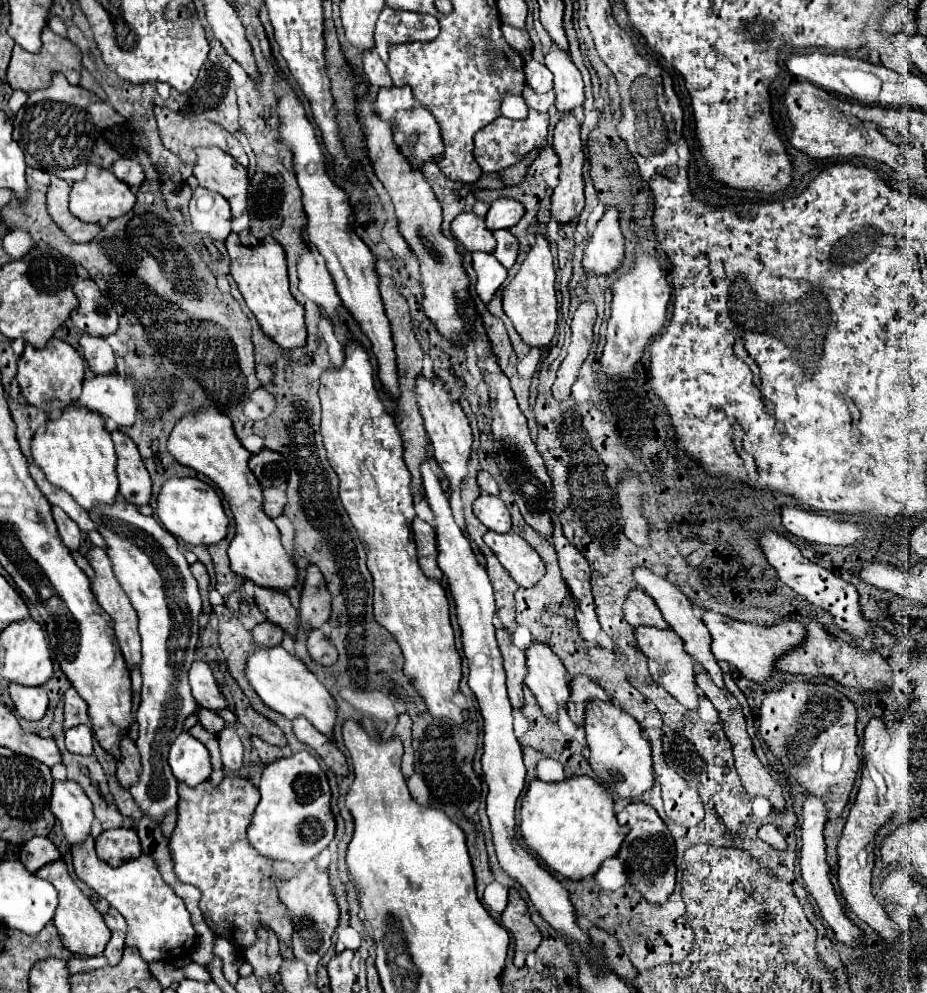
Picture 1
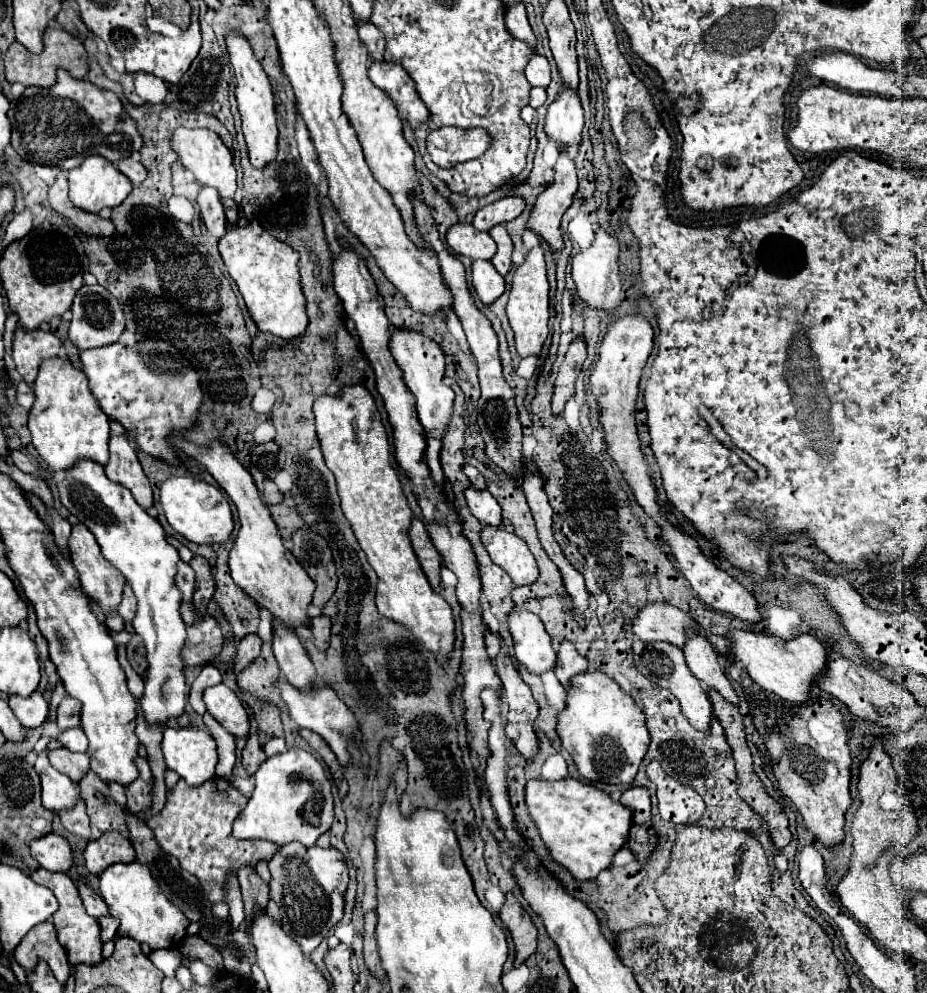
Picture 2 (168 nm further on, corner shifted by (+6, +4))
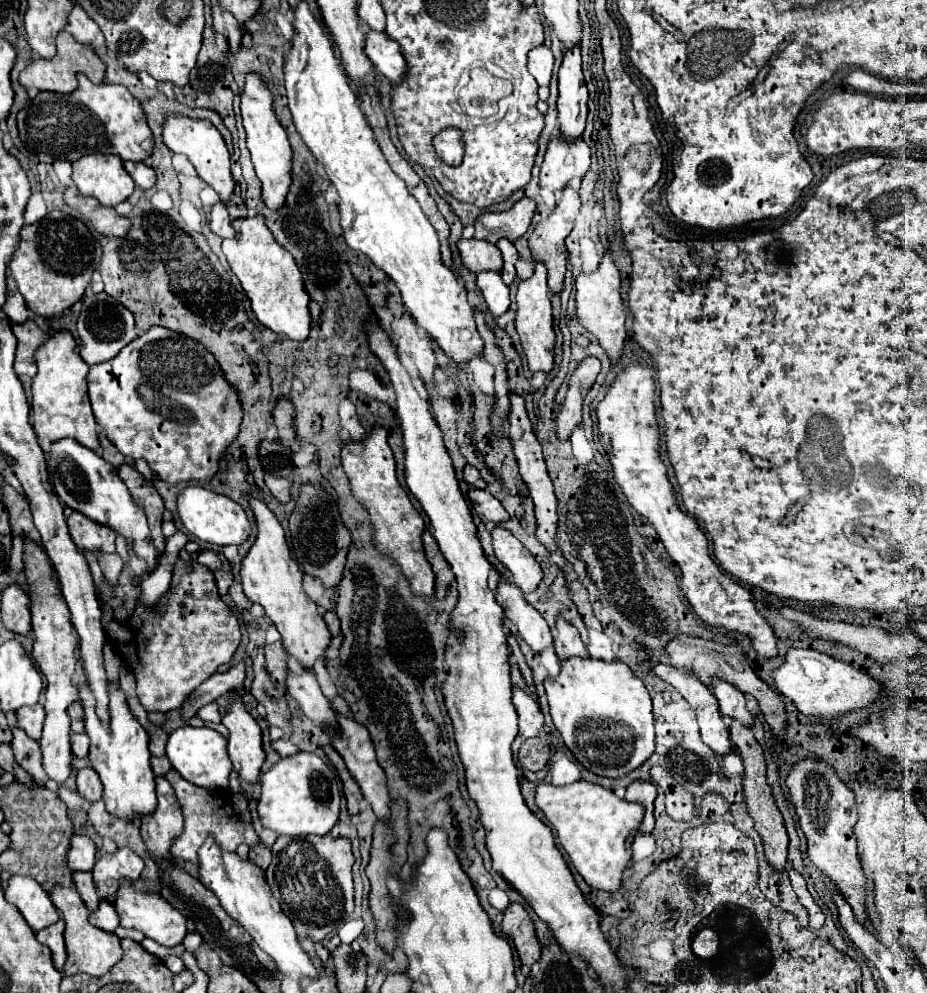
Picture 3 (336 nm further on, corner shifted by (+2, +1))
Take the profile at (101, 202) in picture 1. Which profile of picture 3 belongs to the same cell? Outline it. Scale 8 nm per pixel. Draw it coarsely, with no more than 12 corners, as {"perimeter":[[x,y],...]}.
{"perimeter":[[114,154],[72,162],[82,196],[106,208],[128,200],[134,180]]}

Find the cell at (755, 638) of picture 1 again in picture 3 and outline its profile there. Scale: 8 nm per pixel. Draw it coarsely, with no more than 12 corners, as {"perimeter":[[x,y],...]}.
{"perimeter":[[812,648],[770,672],[802,714],[832,718],[884,692]]}

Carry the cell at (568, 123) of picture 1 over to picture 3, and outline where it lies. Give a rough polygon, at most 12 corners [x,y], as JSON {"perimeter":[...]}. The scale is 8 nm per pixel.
{"perimeter":[[572,184],[528,238],[548,268],[548,286],[562,290],[568,264],[564,240],[580,210]]}

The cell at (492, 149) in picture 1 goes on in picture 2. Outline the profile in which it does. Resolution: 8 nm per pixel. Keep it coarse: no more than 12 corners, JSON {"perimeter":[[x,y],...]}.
{"perimeter":[[440,127],[426,145],[454,167],[490,147],[484,129]]}

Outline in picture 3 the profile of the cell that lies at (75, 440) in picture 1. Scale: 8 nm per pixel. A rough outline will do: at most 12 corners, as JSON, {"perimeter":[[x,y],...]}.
{"perimeter":[[68,332],[36,354],[38,438],[96,450],[88,364]]}

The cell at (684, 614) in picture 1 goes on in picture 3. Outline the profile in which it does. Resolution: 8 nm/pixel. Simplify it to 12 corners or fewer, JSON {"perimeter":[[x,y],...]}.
{"perimeter":[[714,676],[710,690],[724,716],[752,726],[746,698],[736,686]]}

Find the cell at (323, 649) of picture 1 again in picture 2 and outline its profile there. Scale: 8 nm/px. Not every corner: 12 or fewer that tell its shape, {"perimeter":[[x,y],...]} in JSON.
{"perimeter":[[312,617],[314,643],[320,651],[330,643],[330,619]]}

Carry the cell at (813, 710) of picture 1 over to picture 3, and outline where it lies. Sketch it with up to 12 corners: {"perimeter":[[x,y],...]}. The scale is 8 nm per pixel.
{"perimeter":[[818,756],[786,774],[808,858],[838,886],[858,922],[854,792]]}

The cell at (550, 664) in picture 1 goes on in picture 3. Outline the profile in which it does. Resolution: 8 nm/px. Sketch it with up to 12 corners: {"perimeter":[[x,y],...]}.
{"perimeter":[[498,580],[498,604],[516,634],[540,654],[554,638],[518,586]]}

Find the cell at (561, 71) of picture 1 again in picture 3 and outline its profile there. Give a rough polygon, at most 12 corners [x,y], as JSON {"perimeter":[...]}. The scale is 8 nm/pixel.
{"perimeter":[[550,138],[540,184],[562,190],[590,168],[582,140]]}

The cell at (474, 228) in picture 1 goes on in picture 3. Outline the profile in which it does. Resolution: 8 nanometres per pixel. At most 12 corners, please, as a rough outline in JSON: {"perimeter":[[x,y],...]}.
{"perimeter":[[478,238],[458,240],[472,272],[502,270],[500,250]]}

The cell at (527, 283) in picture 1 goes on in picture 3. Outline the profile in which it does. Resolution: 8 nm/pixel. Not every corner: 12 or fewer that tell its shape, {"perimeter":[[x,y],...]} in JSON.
{"perimeter":[[546,268],[518,284],[516,330],[532,372],[554,366]]}

